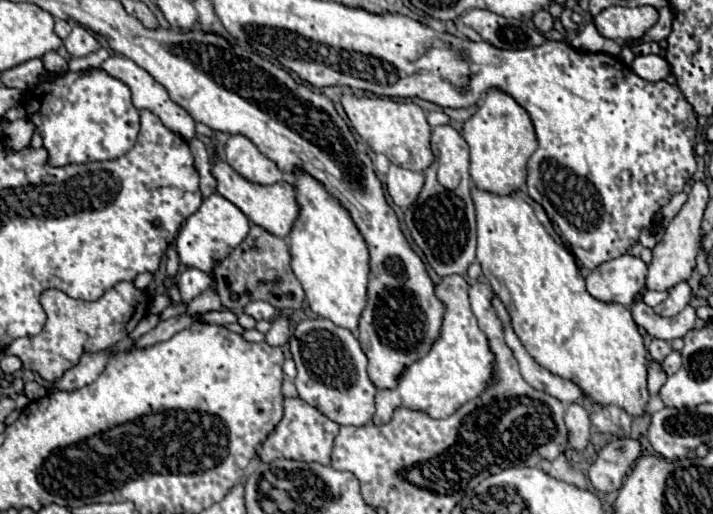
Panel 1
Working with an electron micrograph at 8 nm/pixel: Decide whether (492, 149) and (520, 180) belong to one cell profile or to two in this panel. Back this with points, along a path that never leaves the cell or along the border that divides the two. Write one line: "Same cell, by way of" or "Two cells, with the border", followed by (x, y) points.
Same cell, by way of (496, 172), (509, 180)

